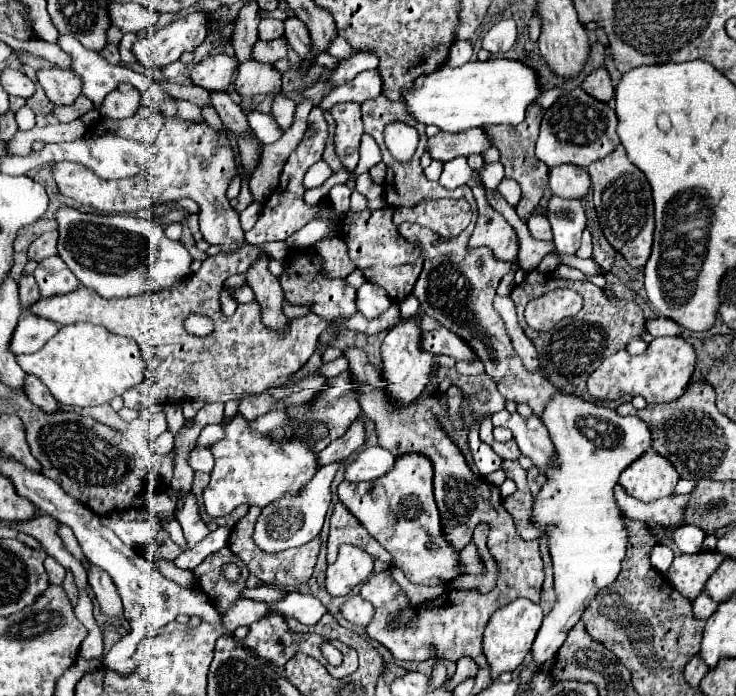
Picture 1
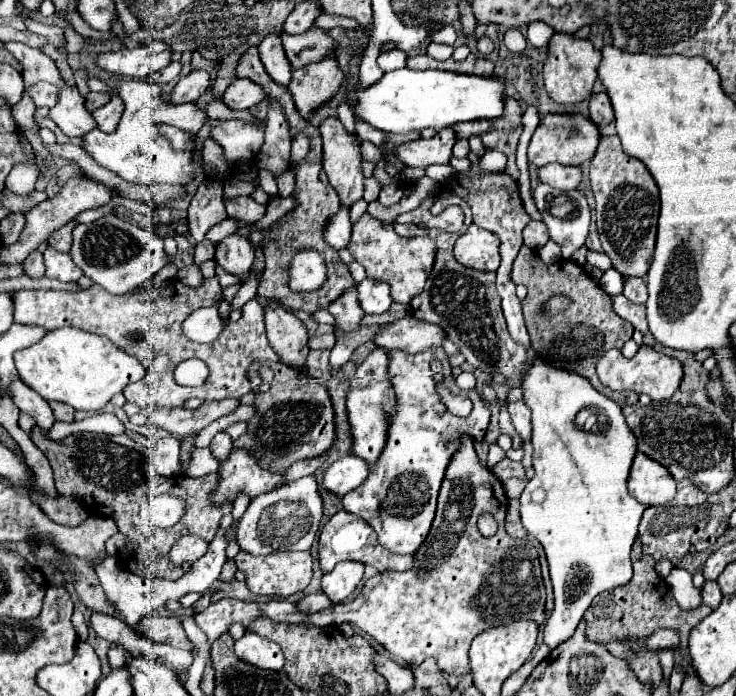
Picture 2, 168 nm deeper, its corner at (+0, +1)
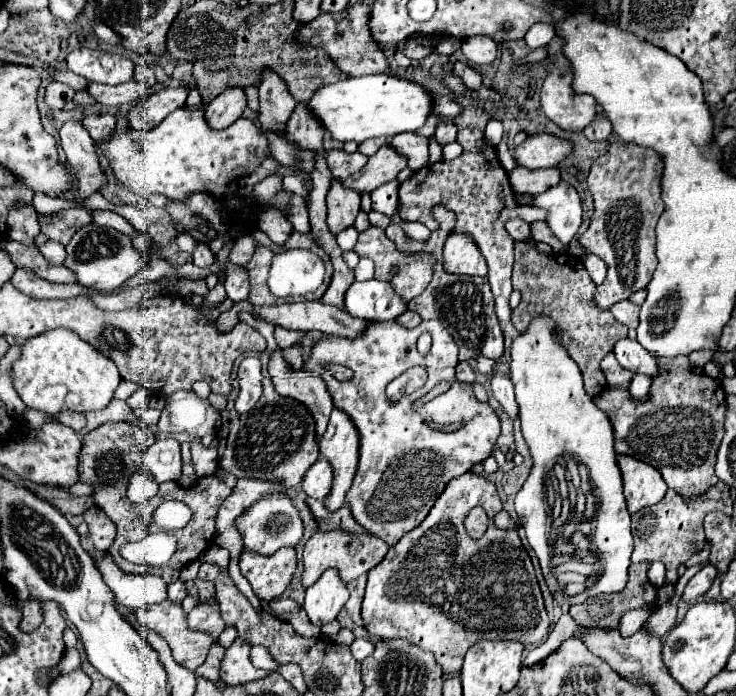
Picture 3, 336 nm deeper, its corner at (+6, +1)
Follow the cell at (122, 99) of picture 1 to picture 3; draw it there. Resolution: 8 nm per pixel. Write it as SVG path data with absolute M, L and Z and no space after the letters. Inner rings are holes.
M110 113L88 115L82 119L82 125L88 129L88 133L94 141L106 141L106 139L110 139L110 133L116 127L116 119Z

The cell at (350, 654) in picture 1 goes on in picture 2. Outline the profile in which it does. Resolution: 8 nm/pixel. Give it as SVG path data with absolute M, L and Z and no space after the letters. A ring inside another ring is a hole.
M250 631L236 641L234 653L240 661L250 663L260 669L270 669L270 671L280 671L284 667L284 655L280 647L264 637L252 635Z

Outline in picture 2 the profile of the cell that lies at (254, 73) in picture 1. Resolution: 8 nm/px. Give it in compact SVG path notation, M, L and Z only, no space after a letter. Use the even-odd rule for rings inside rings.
M236 79L224 93L222 101L230 109L250 109L264 99L264 91L256 87L256 83L248 83L248 79Z

